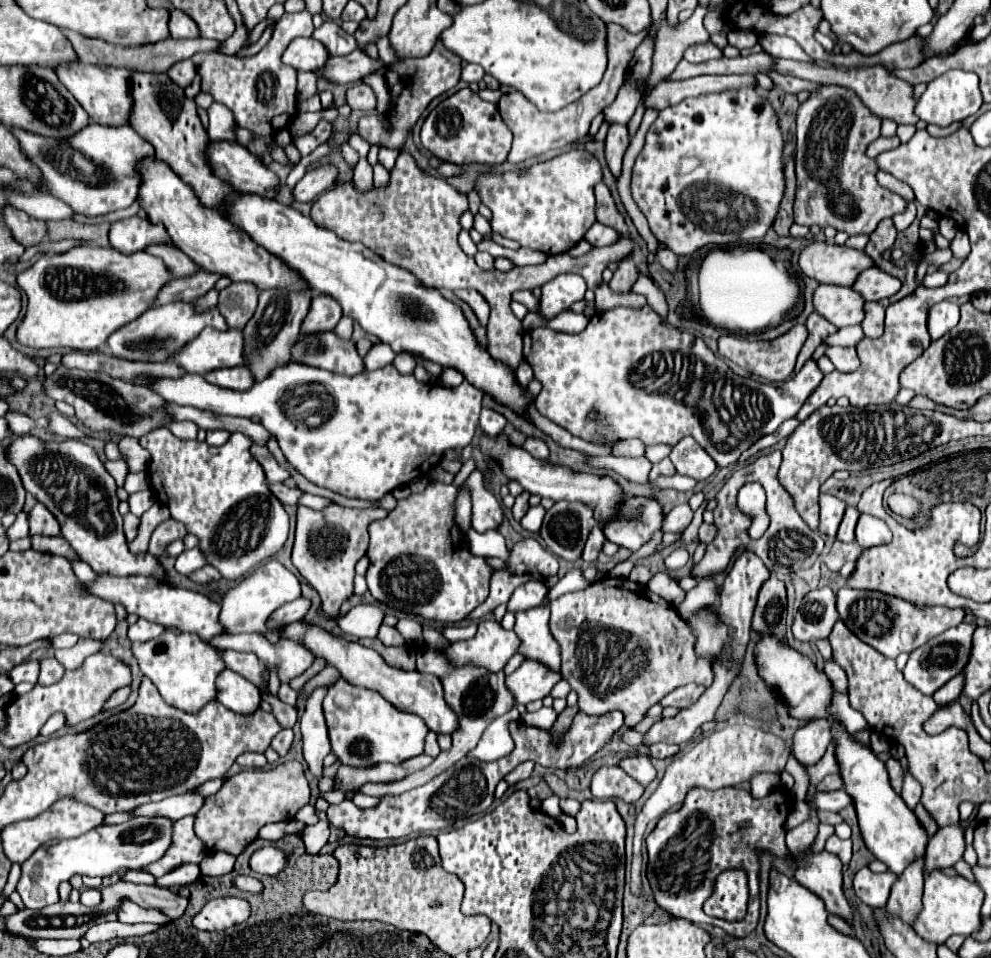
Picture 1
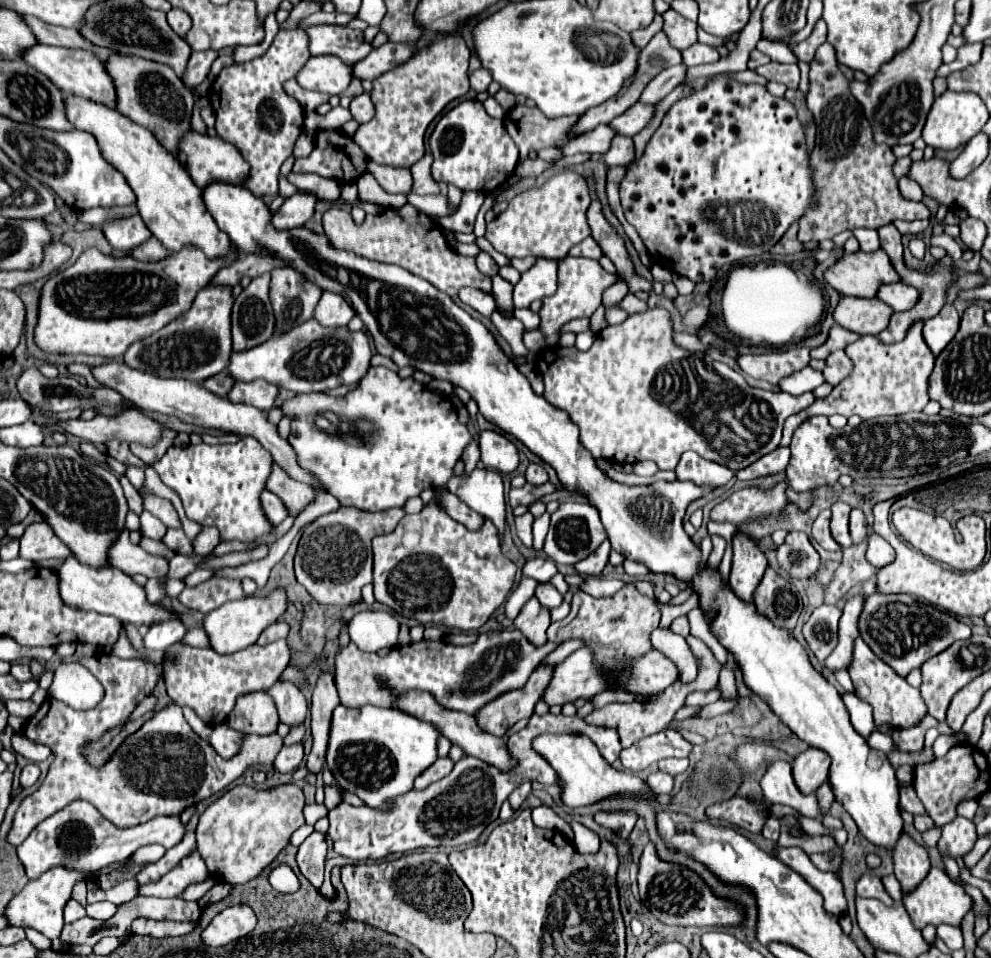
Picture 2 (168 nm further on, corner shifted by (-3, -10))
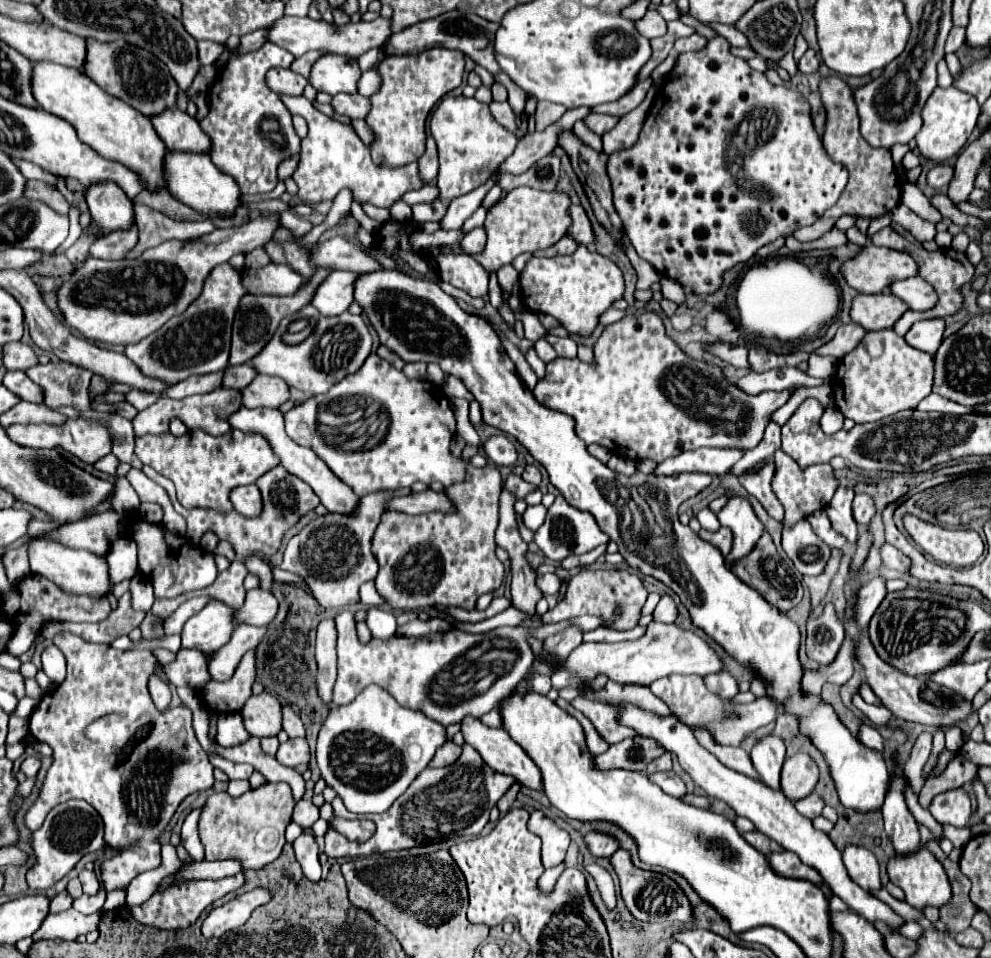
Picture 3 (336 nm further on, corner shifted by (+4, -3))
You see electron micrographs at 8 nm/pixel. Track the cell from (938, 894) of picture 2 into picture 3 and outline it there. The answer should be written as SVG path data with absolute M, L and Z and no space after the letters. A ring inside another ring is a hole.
M925 848L917 850L915 854L909 854L909 856L891 858L889 864L887 864L887 872L889 872L889 880L905 892L905 902L911 904L917 910L923 910L927 906L941 908L953 898L951 884L947 880L947 874L945 874L941 862Z

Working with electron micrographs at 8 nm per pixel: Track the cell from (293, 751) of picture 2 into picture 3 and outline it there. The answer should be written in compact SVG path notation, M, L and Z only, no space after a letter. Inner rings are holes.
M289 738L285 744L279 746L277 750L277 762L283 766L299 766L299 764L307 764L309 762L309 746L305 742L305 738Z

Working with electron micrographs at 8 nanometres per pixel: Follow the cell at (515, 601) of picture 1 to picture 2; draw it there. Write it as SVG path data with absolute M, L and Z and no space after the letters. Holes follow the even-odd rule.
M540 583L536 587L536 597L548 609L554 609L554 607L558 607L564 601L564 595L558 593L558 589L554 585L550 585L550 583Z

